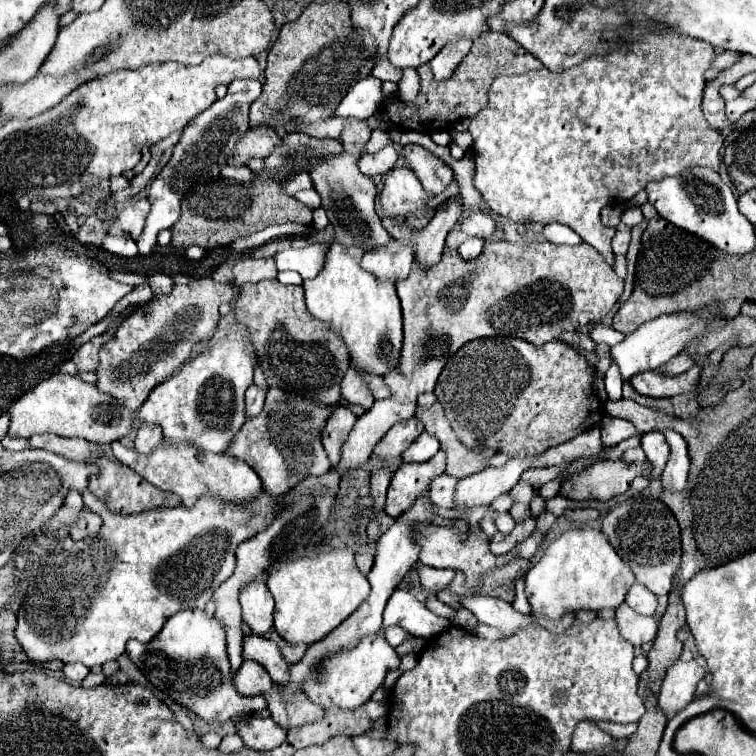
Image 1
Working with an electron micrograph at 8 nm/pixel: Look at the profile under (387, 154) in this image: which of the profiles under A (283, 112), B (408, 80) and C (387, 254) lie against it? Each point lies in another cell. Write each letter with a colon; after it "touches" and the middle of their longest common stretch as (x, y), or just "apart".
A: apart
B: apart
C: apart

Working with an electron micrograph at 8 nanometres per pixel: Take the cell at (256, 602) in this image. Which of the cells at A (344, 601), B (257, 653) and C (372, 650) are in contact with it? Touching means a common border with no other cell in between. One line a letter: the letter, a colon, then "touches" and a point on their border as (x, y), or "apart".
A: touches (273, 602)
B: touches (260, 635)
C: apart

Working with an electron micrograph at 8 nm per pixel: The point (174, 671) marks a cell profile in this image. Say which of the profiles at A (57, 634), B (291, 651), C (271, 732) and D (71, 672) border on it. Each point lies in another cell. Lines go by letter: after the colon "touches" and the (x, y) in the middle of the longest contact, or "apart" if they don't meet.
A: touches (162, 626)
B: apart
C: touches (241, 715)
D: apart

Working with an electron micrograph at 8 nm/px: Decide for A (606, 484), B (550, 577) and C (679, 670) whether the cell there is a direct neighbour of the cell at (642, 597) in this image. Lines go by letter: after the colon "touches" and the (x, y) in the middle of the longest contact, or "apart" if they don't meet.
A: apart
B: touches (627, 591)
C: apart

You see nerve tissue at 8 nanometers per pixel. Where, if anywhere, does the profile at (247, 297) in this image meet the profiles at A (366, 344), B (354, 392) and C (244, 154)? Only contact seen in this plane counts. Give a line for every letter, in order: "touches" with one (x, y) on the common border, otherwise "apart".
A: touches (327, 324)
B: touches (340, 382)
C: apart

